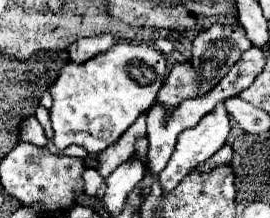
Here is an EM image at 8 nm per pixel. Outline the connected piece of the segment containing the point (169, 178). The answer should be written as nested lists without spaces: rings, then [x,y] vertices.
[[[218,103],[218,107],[214,107],[214,111],[210,111],[196,127],[190,127],[188,131],[182,131],[178,135],[174,153],[172,153],[166,169],[158,175],[158,181],[160,181],[160,187],[162,187],[162,195],[168,195],[180,183],[180,179],[190,173],[192,167],[196,167],[198,163],[206,161],[208,157],[212,157],[226,143],[228,133],[230,133],[230,119],[228,119],[228,111],[224,109],[222,103]]]

